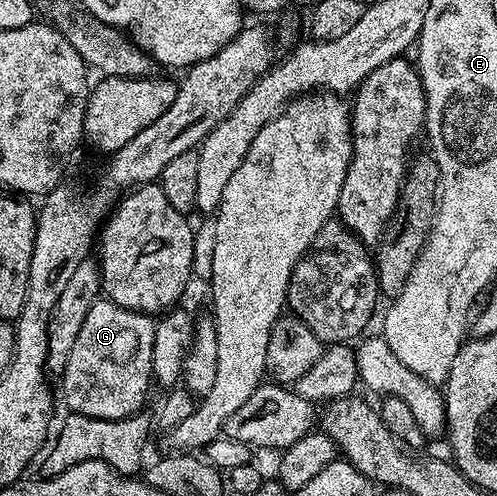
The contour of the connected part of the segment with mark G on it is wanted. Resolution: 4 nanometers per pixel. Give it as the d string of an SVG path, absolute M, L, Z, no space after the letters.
M100 299L89 307L89 315L85 315L85 323L81 323L81 331L77 331L77 340L73 342L73 351L69 351L69 359L65 363L61 380L63 380L63 401L72 413L89 415L93 419L116 421L132 417L144 408L143 400L151 389L153 382L153 343L155 342L154 316L138 313L132 309L121 307L117 303Z

